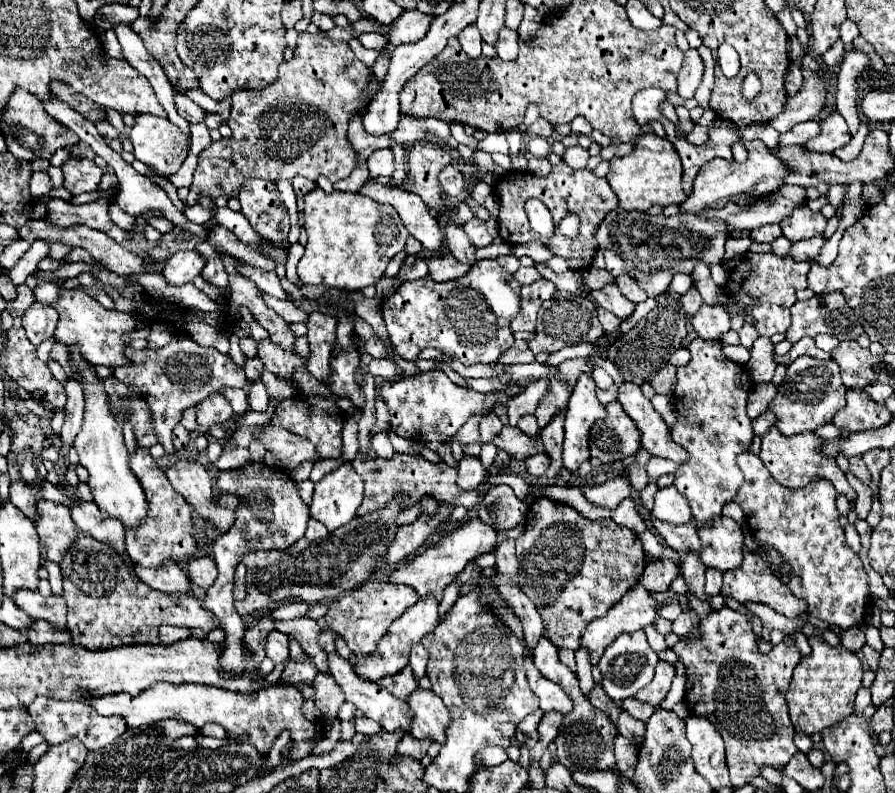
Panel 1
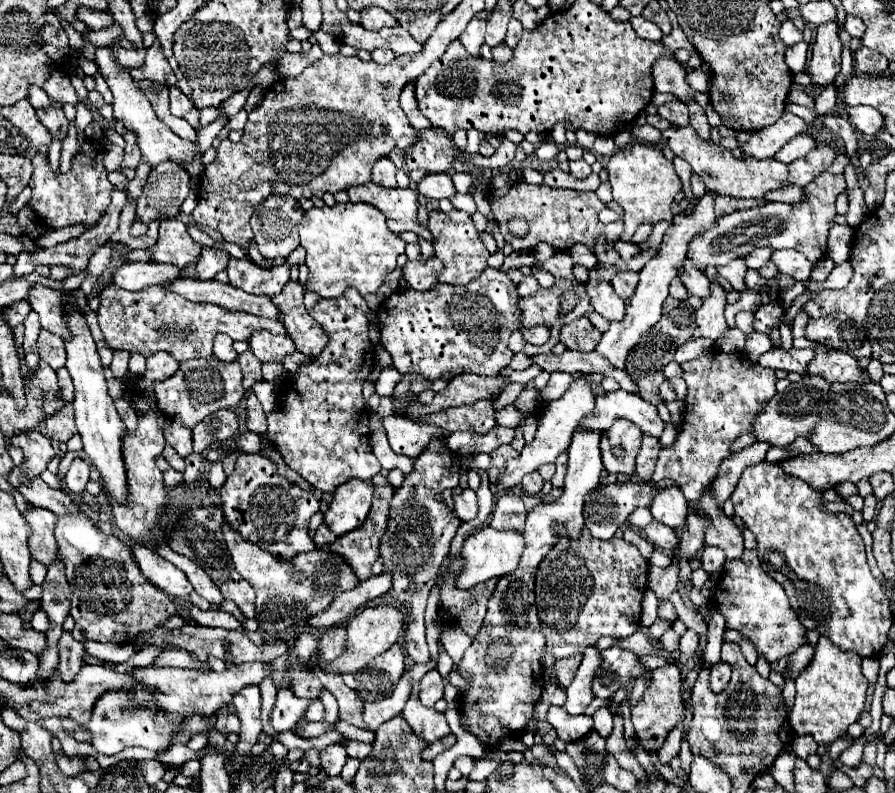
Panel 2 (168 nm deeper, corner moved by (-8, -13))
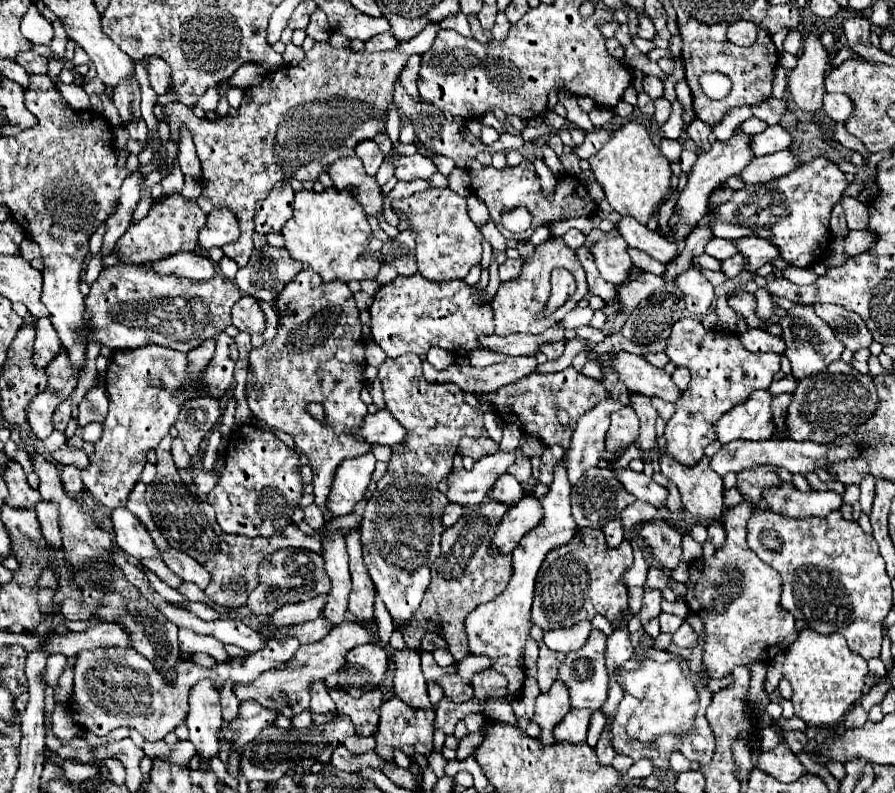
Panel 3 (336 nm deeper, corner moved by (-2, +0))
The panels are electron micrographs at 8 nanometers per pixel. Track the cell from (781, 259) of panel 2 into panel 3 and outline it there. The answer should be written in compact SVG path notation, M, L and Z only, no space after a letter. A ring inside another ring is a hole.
M746 237L736 243L738 243L738 251L748 259L748 271L756 271L764 263L772 263L774 259L780 257L780 249L768 239Z

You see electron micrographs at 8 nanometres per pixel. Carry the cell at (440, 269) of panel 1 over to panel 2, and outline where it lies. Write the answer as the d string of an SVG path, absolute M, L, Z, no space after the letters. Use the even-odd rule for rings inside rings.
M428 258L428 260L412 260L412 262L406 262L404 264L404 272L402 272L402 278L406 280L406 284L414 290L430 290L432 286L438 284L438 276L442 272L442 264L440 260L434 260L434 258Z

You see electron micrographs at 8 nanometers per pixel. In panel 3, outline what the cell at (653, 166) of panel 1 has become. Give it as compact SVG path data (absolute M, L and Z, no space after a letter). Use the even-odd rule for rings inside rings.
M626 123L616 129L610 141L588 161L596 181L604 187L606 201L612 205L612 209L622 217L634 217L642 225L650 221L654 207L670 189L670 161L652 143L646 127L640 123Z

